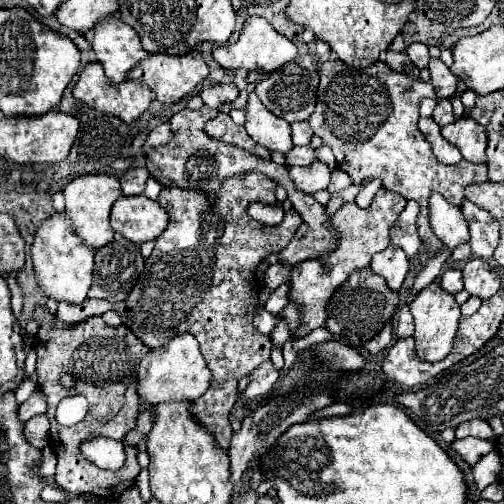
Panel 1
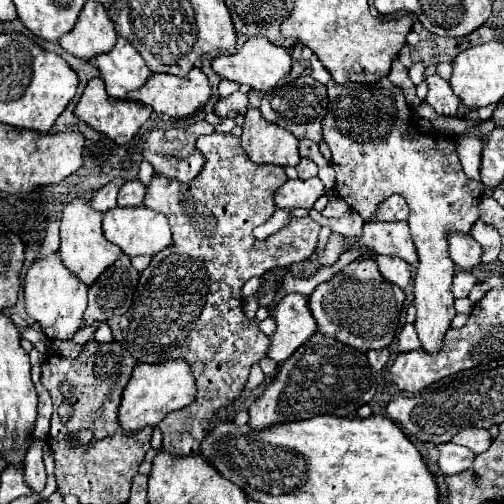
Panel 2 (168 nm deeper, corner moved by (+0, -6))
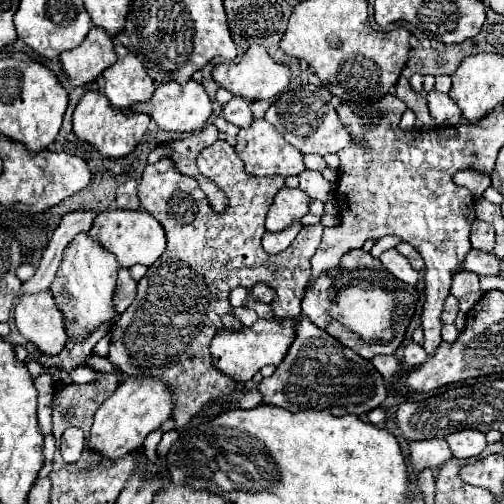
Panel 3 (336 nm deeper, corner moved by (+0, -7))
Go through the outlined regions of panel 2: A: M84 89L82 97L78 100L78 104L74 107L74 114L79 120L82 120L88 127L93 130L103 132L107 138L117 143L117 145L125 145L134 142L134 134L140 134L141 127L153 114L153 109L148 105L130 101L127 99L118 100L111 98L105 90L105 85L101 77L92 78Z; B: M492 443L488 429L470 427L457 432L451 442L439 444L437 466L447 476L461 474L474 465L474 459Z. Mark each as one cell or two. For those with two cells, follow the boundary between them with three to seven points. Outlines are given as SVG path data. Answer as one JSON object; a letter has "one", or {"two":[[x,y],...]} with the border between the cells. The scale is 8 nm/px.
{"A":"one","B":{"two":[[451,440],[453,443],[471,449],[476,455]]}}

